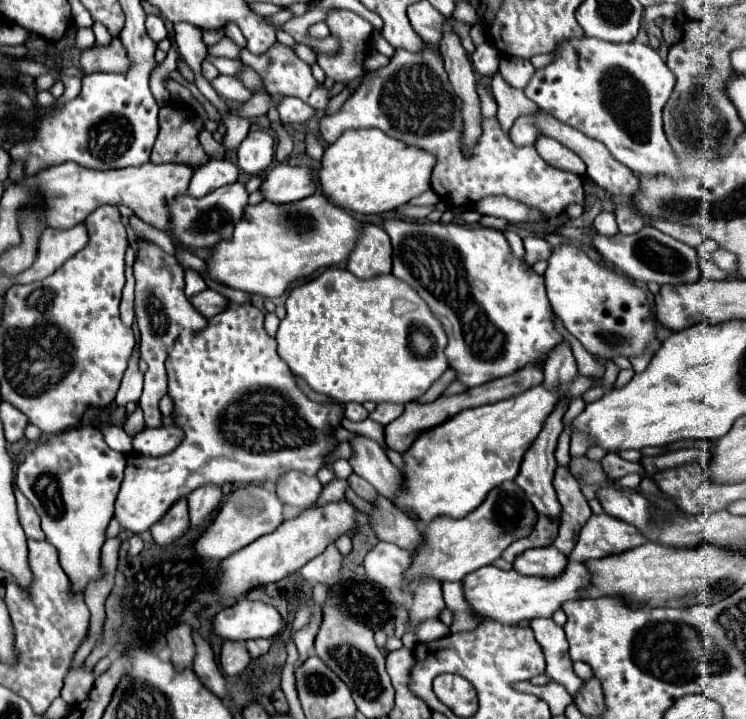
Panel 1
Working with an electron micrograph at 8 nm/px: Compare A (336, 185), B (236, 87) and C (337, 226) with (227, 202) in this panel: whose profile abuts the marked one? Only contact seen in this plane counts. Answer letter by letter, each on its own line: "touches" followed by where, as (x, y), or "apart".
A: apart
B: apart
C: touches (232, 234)

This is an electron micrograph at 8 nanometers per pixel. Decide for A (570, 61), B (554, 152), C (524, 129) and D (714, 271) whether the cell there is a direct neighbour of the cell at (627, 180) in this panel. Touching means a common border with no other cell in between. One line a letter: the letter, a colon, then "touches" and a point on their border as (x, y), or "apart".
A: touches (592, 138)
B: touches (570, 149)
C: touches (538, 126)
D: apart

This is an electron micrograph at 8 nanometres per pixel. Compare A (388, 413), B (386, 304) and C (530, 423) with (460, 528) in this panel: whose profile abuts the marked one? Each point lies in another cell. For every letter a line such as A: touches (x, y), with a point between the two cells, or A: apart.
A: apart
B: apart
C: touches (469, 511)

